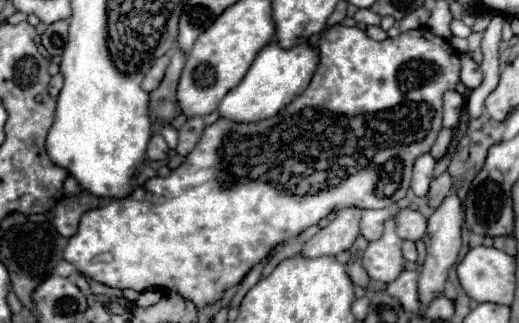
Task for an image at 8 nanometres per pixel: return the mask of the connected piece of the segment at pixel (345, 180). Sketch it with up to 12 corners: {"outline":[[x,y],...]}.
{"outline":[[320,35],[308,89],[218,119],[64,259],[218,301],[328,213],[410,189],[460,53]]}

